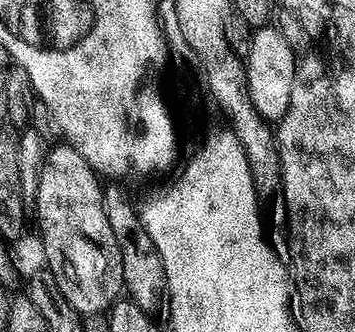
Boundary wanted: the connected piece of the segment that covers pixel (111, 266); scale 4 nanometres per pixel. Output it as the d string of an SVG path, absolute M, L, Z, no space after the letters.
M59 143L47 155L42 165L42 174L38 177L38 229L42 232L42 249L46 252L45 264L50 273L56 275L56 283L60 283L64 299L68 299L74 310L83 315L105 314L119 300L124 289L120 247L116 243L116 235L112 235L112 227L102 202L103 186L98 185L98 181L100 177L94 168L78 151L65 143Z

